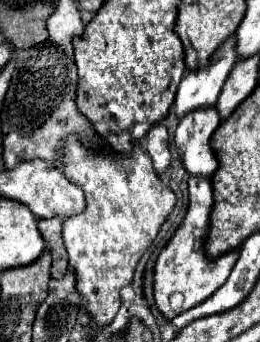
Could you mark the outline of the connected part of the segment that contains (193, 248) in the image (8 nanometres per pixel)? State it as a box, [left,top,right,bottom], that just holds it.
[153,177,237,321]

